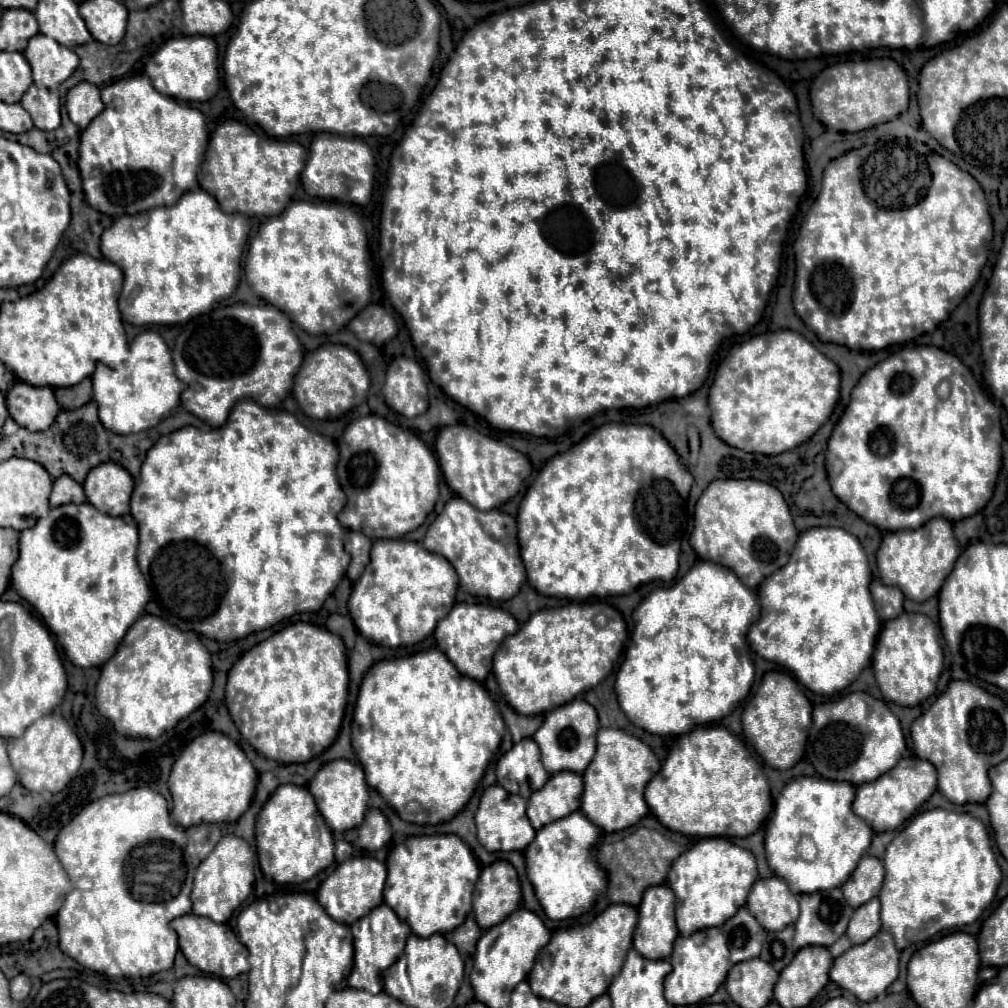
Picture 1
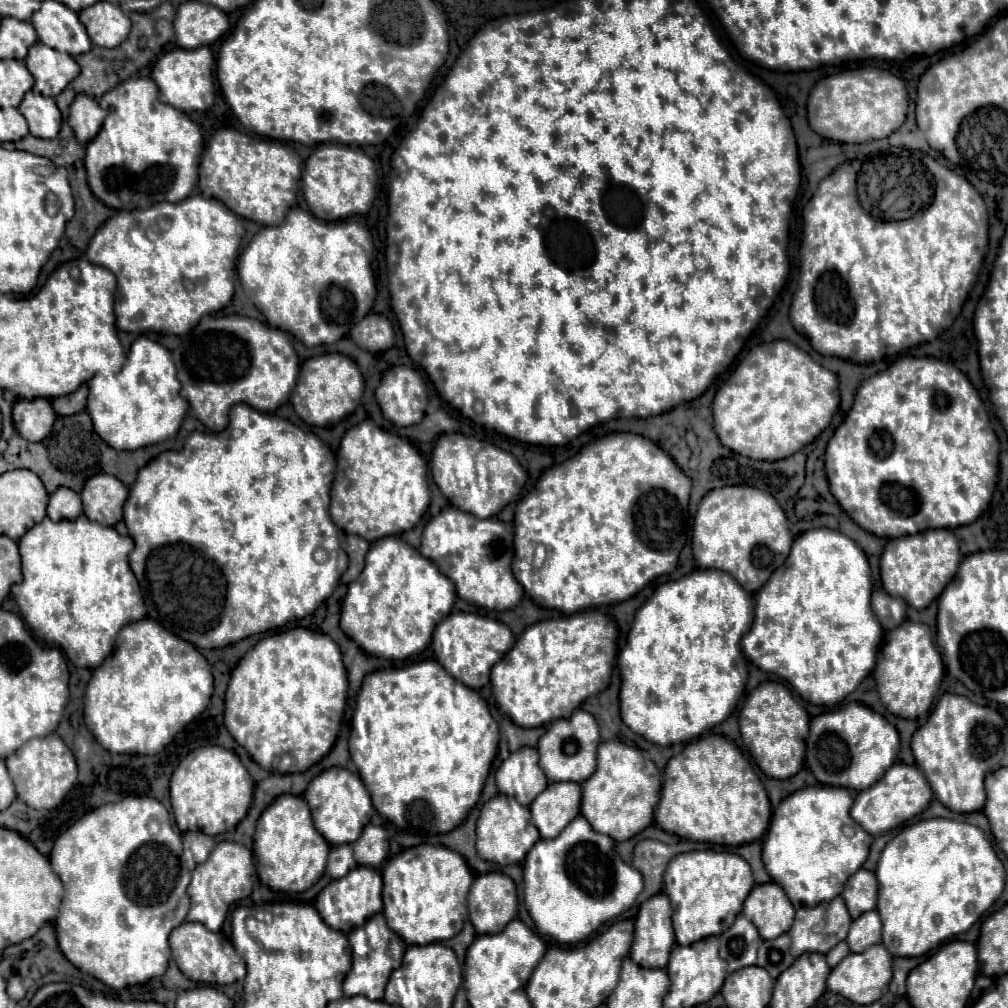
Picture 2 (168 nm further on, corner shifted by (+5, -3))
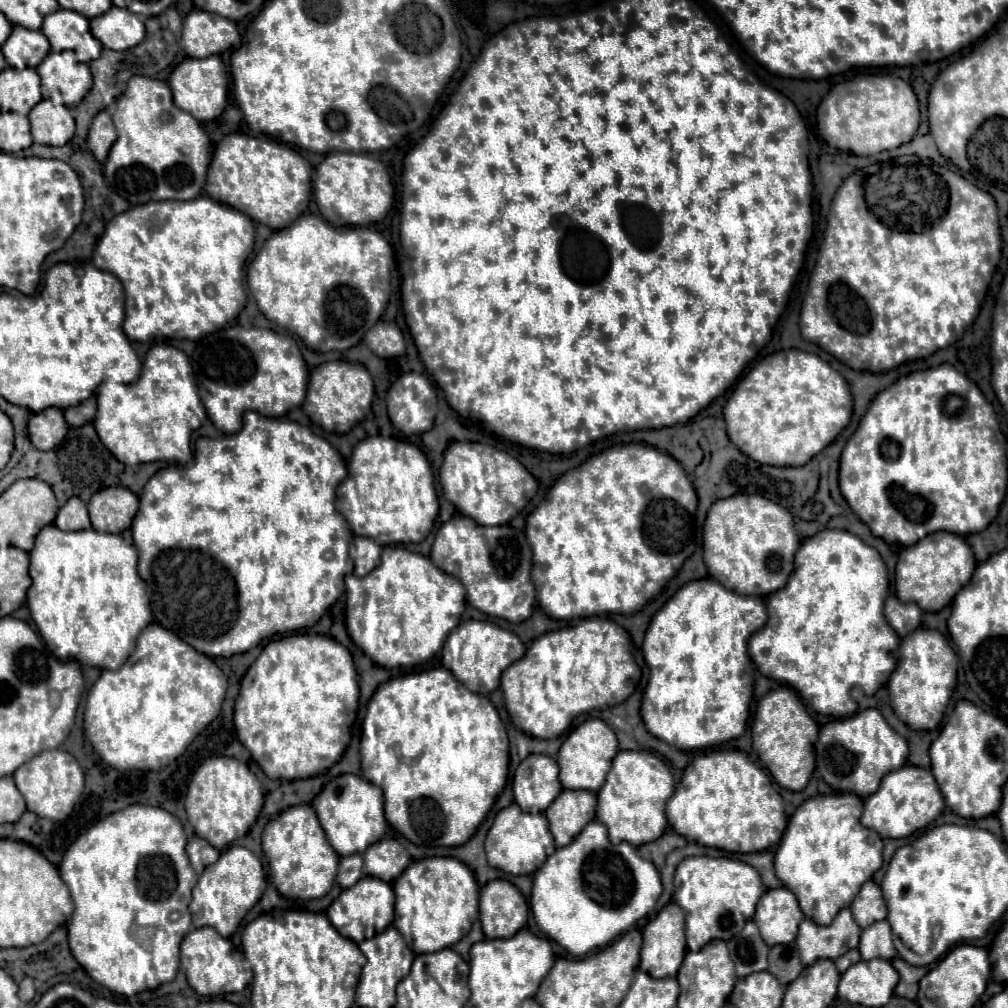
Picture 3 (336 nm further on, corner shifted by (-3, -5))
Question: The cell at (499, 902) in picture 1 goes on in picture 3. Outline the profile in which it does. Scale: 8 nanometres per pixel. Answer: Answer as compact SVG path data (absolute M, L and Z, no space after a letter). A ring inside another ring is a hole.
M494 879L480 891L480 921L488 939L512 937L526 925L528 903L506 879Z

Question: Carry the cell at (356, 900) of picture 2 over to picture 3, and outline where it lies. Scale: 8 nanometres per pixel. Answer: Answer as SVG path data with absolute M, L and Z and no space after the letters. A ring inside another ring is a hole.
M362 877L356 885L340 893L340 897L326 909L326 915L330 923L340 931L340 935L356 943L370 939L372 935L376 935L376 931L384 931L384 927L392 923L392 917L394 917L392 885L376 877Z

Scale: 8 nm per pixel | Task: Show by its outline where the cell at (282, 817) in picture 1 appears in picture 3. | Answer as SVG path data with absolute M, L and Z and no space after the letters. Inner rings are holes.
M310 805L288 807L270 819L262 833L262 851L268 859L272 885L288 899L316 899L330 891L340 857L332 851Z

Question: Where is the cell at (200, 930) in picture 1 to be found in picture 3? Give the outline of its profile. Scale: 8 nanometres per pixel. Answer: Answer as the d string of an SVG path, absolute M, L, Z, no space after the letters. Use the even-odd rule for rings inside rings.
M200 927L192 929L182 945L180 945L180 965L186 971L190 987L204 997L224 995L224 993L236 993L242 991L250 979L252 979L252 967L242 955L240 949L236 949L228 939L218 935L214 927Z

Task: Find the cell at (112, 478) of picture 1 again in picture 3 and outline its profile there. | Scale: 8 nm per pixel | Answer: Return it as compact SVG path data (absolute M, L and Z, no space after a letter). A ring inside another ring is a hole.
M122 485L104 487L98 493L94 493L88 501L90 521L92 527L96 527L96 531L122 533L132 525L136 511L138 497Z

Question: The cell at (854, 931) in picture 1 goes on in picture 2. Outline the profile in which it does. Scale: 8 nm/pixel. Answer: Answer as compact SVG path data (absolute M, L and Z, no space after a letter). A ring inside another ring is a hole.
M868 911L860 915L850 925L850 933L846 937L846 943L852 953L862 953L868 949L868 945L876 945L882 941L882 921L876 911Z

